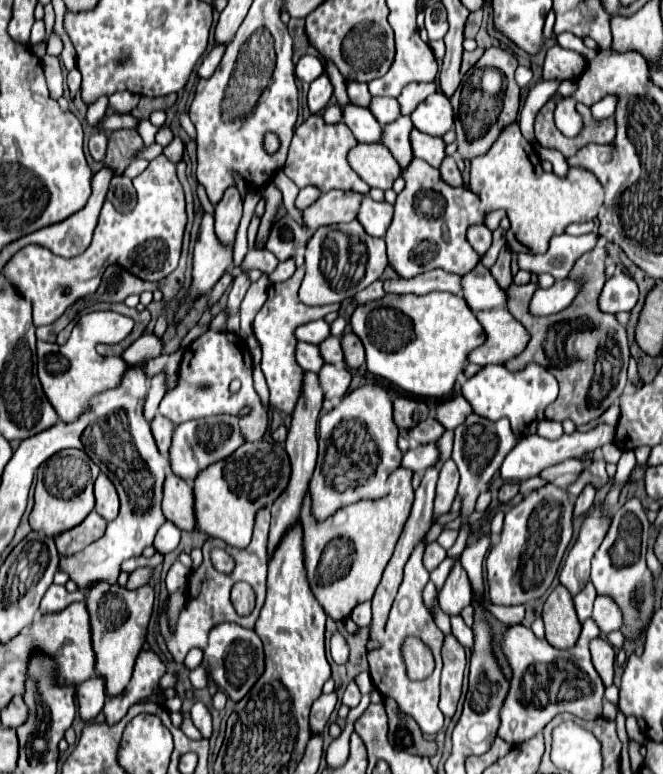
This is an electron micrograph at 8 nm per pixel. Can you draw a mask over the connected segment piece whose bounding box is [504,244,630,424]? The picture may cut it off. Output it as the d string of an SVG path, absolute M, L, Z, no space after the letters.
M598 244L594 250L586 252L570 272L570 276L580 276L580 272L588 274L586 280L586 292L570 304L570 308L550 314L550 316L532 316L528 310L530 298L536 292L536 282L530 282L526 286L510 286L514 288L510 292L508 310L514 314L516 320L520 320L526 330L532 334L530 344L526 346L526 352L522 356L516 356L514 360L508 360L504 366L510 372L516 372L516 366L526 366L532 362L540 362L544 368L548 368L550 374L560 384L558 398L546 408L548 420L558 420L558 414L562 418L570 418L574 424L588 424L590 420L598 418L616 398L622 396L626 386L626 368L628 368L628 340L626 330L622 324L618 324L614 314L606 314L598 306L598 298L602 292L602 286L606 282L602 274L602 266L606 260L604 244Z

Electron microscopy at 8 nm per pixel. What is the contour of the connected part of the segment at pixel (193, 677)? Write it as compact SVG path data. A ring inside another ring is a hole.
M224 622L210 632L202 664L190 672L190 682L208 684L208 680L214 680L216 686L228 694L228 698L238 702L254 686L258 676L262 674L262 668L264 668L264 652L256 632L242 628L238 624Z

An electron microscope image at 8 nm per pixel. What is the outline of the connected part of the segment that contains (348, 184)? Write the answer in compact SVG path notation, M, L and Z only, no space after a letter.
M312 114L308 120L304 120L294 130L288 160L282 170L298 188L314 184L322 192L330 192L334 188L340 188L340 190L354 190L354 192L368 194L370 186L366 186L364 180L360 180L360 176L348 164L348 152L356 144L358 144L358 140L354 138L354 134L350 132L350 128L344 122L326 124L322 114Z

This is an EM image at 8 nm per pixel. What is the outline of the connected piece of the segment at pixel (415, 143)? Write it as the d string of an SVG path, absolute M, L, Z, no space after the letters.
M414 132L410 136L412 140L412 148L414 148L414 156L416 158L422 158L426 160L430 166L434 168L440 168L442 160L446 158L446 142L442 138L436 138L436 136L428 136L428 134L422 134L422 132Z

